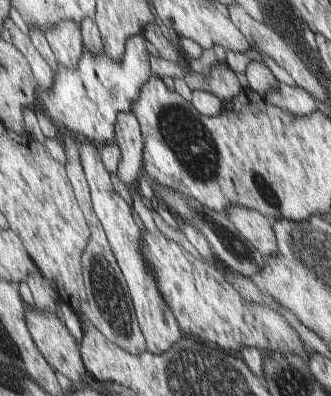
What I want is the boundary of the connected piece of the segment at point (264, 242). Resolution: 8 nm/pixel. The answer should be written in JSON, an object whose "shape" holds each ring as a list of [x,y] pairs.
{"shape":[[[233,205],[227,209],[226,216],[262,256],[278,253],[272,222],[259,211]]]}

